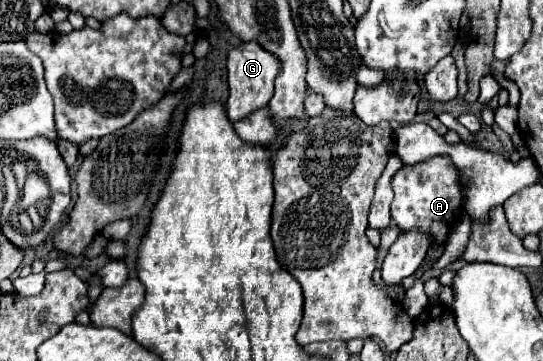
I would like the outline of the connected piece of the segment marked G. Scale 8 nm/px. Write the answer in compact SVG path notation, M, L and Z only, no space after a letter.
M250 40L244 42L238 48L232 48L228 52L228 84L230 84L230 96L226 102L228 118L232 122L242 120L242 116L248 116L250 112L266 106L274 94L274 80L282 68L282 62L276 54L262 48L258 42Z

